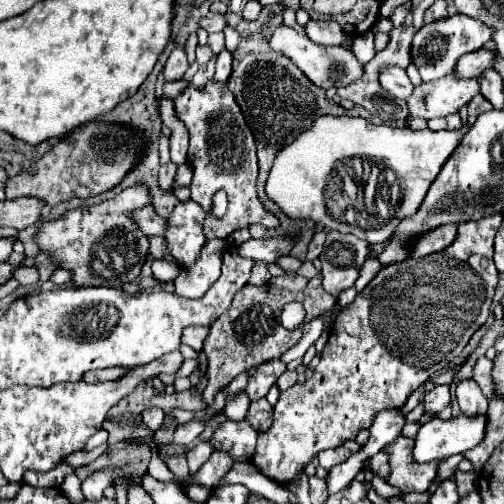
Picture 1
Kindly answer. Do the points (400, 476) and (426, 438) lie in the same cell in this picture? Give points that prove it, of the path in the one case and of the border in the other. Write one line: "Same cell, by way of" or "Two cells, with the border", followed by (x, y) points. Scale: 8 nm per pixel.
Two cells, with the border (414, 438), (414, 443), (411, 447), (411, 461), (420, 464), (439, 461)

